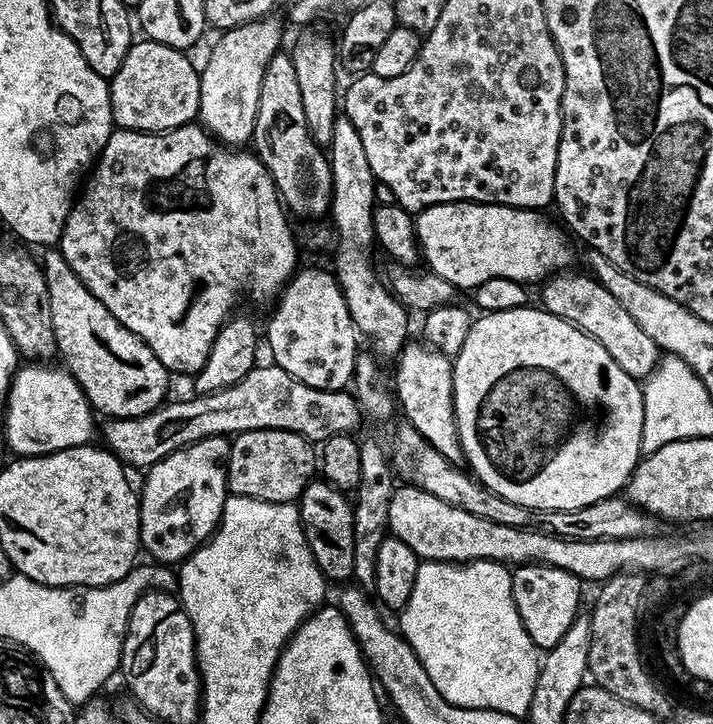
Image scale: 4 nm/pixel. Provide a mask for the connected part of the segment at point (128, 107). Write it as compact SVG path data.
M147 38L137 39L128 48L126 58L122 58L122 66L118 66L116 73L110 77L110 102L112 103L112 123L117 129L127 130L130 132L169 132L172 128L180 128L183 124L191 124L197 119L200 110L200 74L197 65L192 65L192 60L187 51L162 46L162 42L154 42Z

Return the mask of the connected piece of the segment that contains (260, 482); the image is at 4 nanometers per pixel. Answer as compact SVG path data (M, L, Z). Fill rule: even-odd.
M250 430L239 433L231 445L228 455L228 491L231 495L290 504L299 501L304 488L314 480L318 468L317 449L297 432Z

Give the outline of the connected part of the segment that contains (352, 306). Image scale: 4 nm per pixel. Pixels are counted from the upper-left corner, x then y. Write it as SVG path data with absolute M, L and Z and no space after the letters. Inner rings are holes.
M337 115L334 122L334 138L327 145L327 155L332 165L332 207L330 220L338 237L336 248L336 268L334 275L344 292L346 306L352 315L357 333L369 340L371 351L377 357L399 357L408 336L409 309L405 308L387 283L376 273L368 251L374 248L376 235L372 229L372 209L376 207L375 186L377 179L370 170L370 161L366 159L366 149L362 147L362 138L354 130L354 122L346 115Z

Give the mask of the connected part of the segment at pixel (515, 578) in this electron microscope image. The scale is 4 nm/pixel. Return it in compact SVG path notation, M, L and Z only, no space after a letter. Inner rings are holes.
M521 564L512 572L512 597L522 618L522 626L537 649L547 650L558 646L562 634L570 630L581 611L580 588L582 581L577 576L554 566Z

